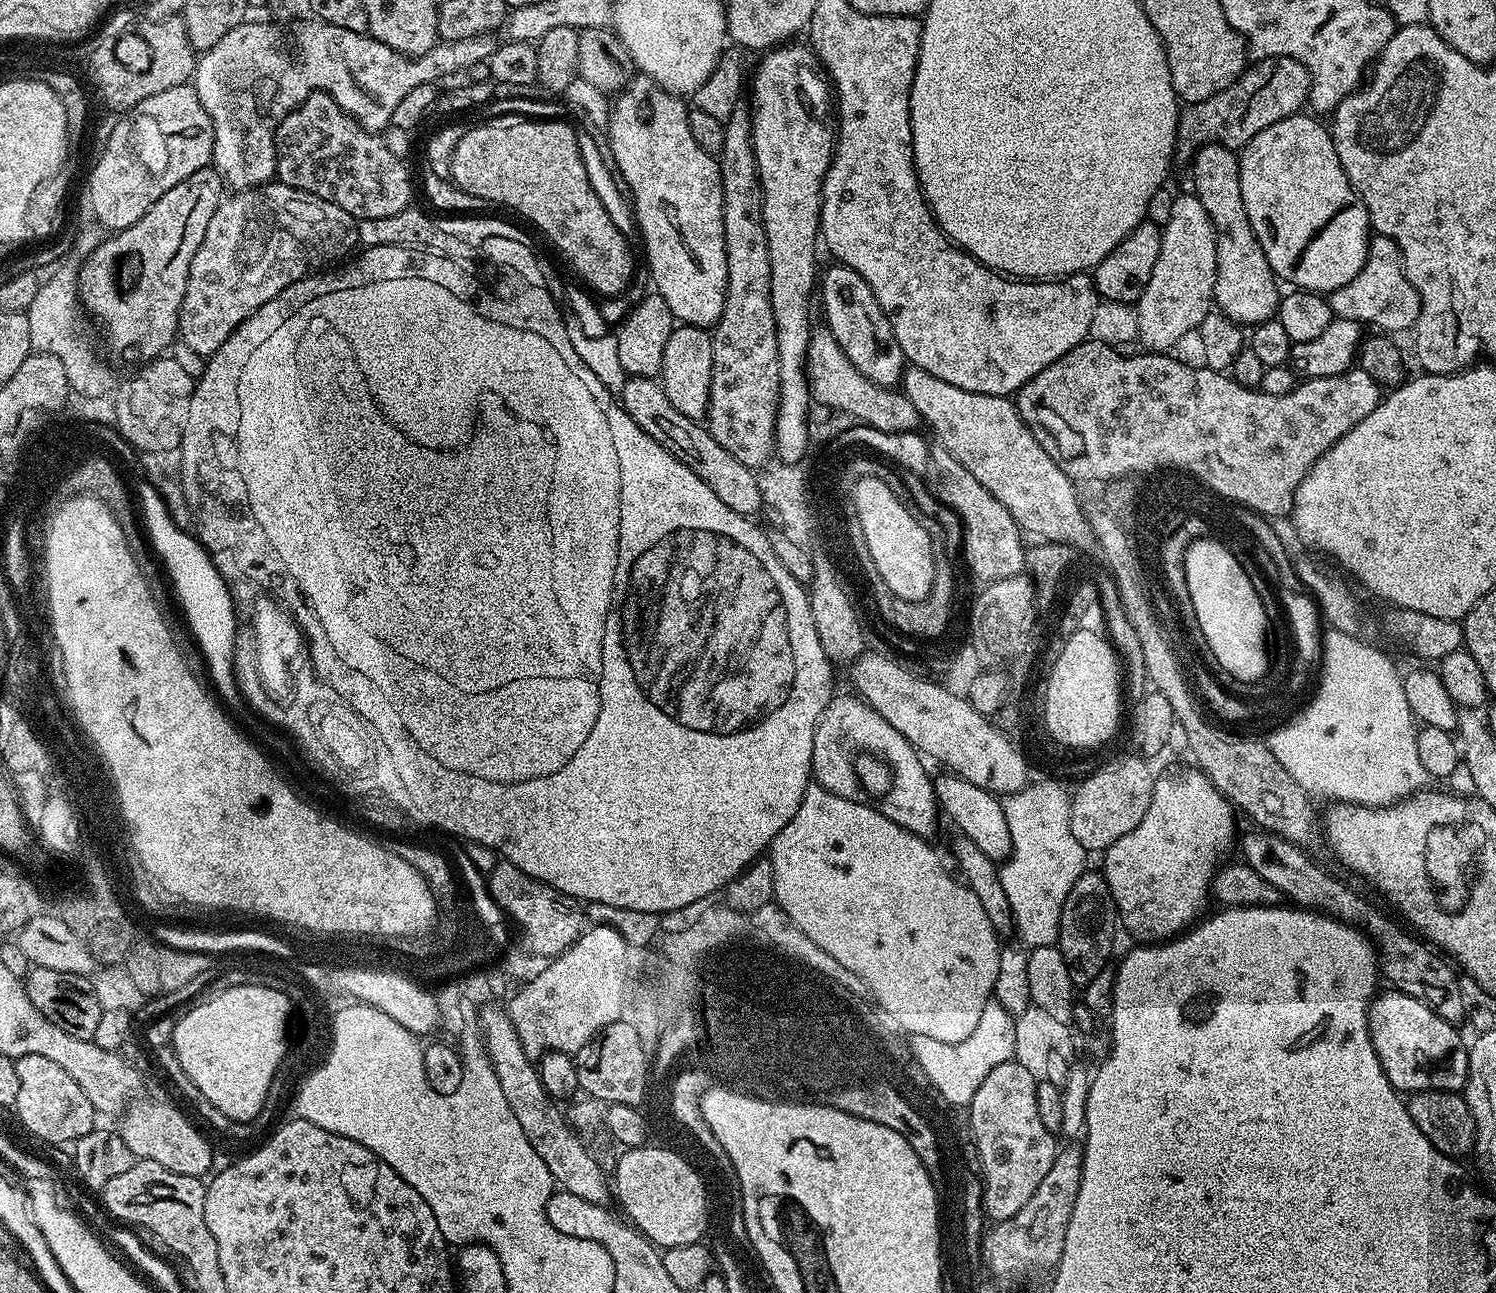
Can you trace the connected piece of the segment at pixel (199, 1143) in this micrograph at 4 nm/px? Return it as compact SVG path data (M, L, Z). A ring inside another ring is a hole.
M148 1100L137 1108L129 1107L122 1119L124 1121L118 1125L118 1131L135 1159L158 1162L160 1166L178 1174L199 1177L207 1175L214 1148L178 1109L168 1104L159 1104L156 1100Z

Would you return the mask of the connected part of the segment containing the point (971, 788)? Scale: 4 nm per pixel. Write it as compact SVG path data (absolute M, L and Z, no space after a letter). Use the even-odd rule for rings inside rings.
M955 774L936 776L934 787L936 789L936 802L939 811L949 816L956 823L956 832L970 838L986 858L1003 862L1012 852L1012 839L1010 826L1006 826L1003 803L993 793L987 792L982 786L974 786L974 782L966 782L966 778Z

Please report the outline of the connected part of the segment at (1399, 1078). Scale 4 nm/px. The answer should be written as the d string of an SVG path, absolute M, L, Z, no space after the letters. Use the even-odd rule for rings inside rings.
M1395 990L1387 991L1381 991L1368 1005L1368 1037L1372 1039L1376 1057L1380 1059L1388 1081L1401 1094L1459 1093L1468 1083L1468 1044L1460 1037L1460 1032L1456 1029L1459 1027L1453 1021L1434 1014L1434 1010L1418 1002L1418 998L1410 998L1410 994Z

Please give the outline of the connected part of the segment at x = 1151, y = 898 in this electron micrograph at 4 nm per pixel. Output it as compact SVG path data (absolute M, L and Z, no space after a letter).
M1193 771L1176 772L1173 776L1162 777L1161 780L1159 777L1152 785L1152 801L1142 818L1142 822L1138 822L1138 826L1134 826L1134 830L1130 830L1130 834L1118 838L1118 842L1114 842L1114 846L1106 849L1102 856L1102 859L1104 859L1102 875L1107 884L1107 891L1110 893L1111 903L1116 903L1116 908L1120 911L1120 916L1124 919L1125 926L1134 935L1141 936L1141 941L1144 942L1163 942L1169 938L1175 938L1201 919L1202 913L1200 911L1207 906L1208 900L1210 901L1210 887L1214 875L1212 862L1219 858L1220 852L1224 852L1228 848L1228 815L1234 812L1234 805L1208 780L1202 771Z

